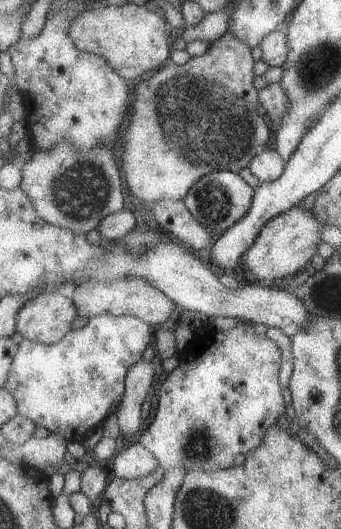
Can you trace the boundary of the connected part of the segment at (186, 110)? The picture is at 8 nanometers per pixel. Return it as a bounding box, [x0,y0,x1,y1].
[116,30,273,204]

